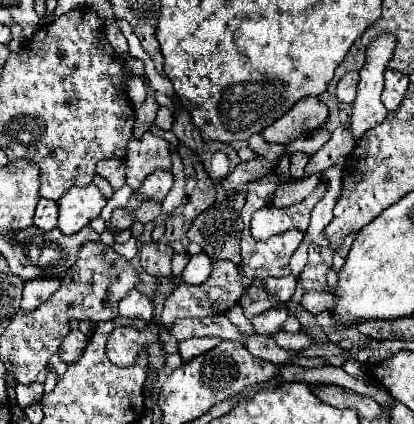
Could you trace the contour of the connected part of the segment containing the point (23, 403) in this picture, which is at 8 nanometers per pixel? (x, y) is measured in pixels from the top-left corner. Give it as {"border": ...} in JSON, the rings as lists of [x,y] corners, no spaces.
{"border":[[[34,382],[34,384],[28,384],[28,386],[18,384],[16,394],[18,394],[18,406],[26,408],[30,404],[36,404],[44,396],[44,386],[40,382]]]}

